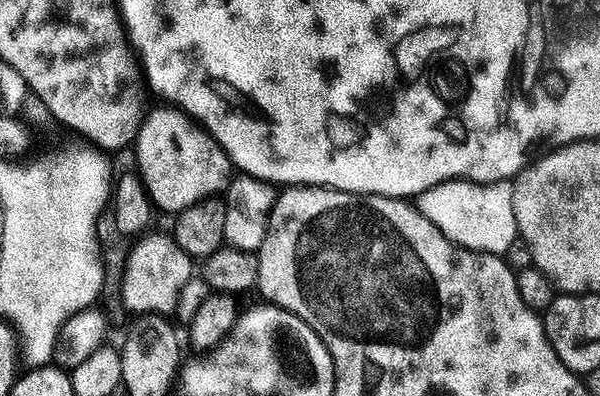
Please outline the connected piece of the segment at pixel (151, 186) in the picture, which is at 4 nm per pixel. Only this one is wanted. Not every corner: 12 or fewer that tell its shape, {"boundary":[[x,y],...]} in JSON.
{"boundary":[[146,111],[133,143],[156,207],[226,191],[227,153],[192,115]]}

